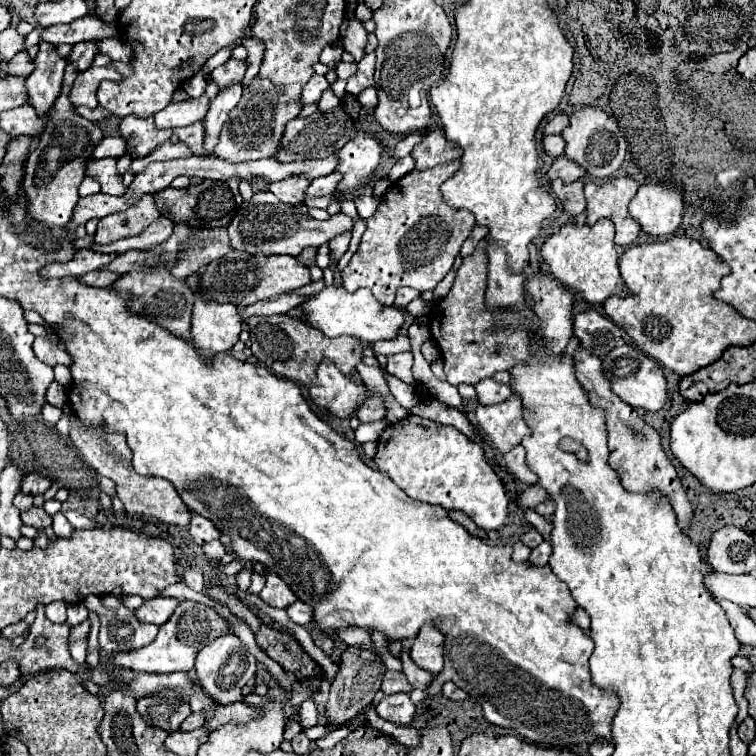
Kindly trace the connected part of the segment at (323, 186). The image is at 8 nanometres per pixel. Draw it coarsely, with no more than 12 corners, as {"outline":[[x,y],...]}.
{"outline":[[339,173],[313,179],[305,189],[309,197],[333,195]]}

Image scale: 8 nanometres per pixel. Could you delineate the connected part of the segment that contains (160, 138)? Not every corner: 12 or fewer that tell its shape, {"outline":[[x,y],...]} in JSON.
{"outline":[[123,117],[119,123],[127,155],[147,157],[169,141],[171,129],[153,119]]}

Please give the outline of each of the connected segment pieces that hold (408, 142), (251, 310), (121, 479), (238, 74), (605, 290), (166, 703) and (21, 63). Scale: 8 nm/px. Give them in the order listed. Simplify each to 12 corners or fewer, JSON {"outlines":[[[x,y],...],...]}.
{"outlines":[[[419,133],[407,135],[397,143],[393,159],[407,157],[419,141]],[[275,295],[241,309],[241,319],[287,313],[301,295]],[[79,431],[83,461],[117,485],[127,513],[179,529],[191,511],[167,479],[141,477],[125,435]],[[229,59],[211,71],[219,91],[241,83],[247,63]],[[609,219],[561,227],[541,247],[549,273],[591,305],[631,291]],[[175,695],[137,701],[137,713],[173,733],[191,713]],[[25,51],[17,53],[5,65],[11,77],[27,77],[33,61]]]}

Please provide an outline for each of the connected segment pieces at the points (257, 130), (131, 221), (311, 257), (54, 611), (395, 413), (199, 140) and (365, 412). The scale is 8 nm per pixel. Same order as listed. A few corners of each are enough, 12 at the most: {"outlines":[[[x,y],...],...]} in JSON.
{"outlines":[[[253,79],[211,153],[231,163],[271,157],[303,103],[275,103]],[[153,195],[99,219],[95,243],[141,235],[157,217]],[[315,247],[303,249],[295,259],[305,267],[317,263]],[[65,603],[47,605],[47,619],[51,623],[65,621]],[[395,397],[385,401],[389,419],[395,423],[403,419],[407,411],[395,401]],[[203,123],[177,127],[173,133],[195,155],[203,151]],[[371,395],[357,409],[361,423],[379,421],[385,415],[383,399]]]}

